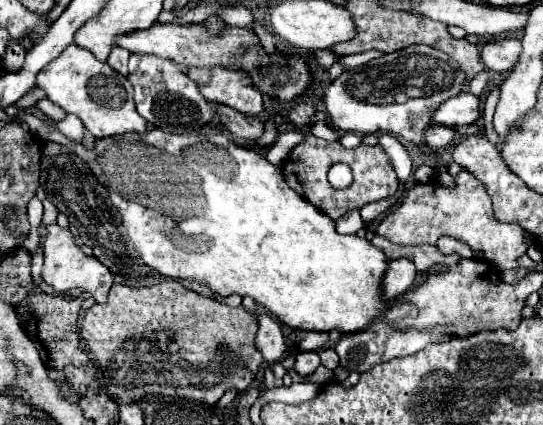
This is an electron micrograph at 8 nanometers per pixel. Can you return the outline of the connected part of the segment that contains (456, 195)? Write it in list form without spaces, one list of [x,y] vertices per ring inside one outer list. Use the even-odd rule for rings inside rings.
[[[460,170],[456,176],[456,186],[448,190],[448,186],[436,186],[436,182],[416,182],[406,198],[402,200],[400,208],[390,210],[380,224],[376,226],[376,234],[388,238],[394,244],[436,244],[440,236],[456,238],[464,244],[468,244],[472,250],[482,250],[486,254],[486,260],[498,266],[500,270],[516,270],[516,258],[526,254],[524,244],[524,230],[516,224],[502,224],[494,218],[492,202],[488,198],[488,192],[468,170]]]

